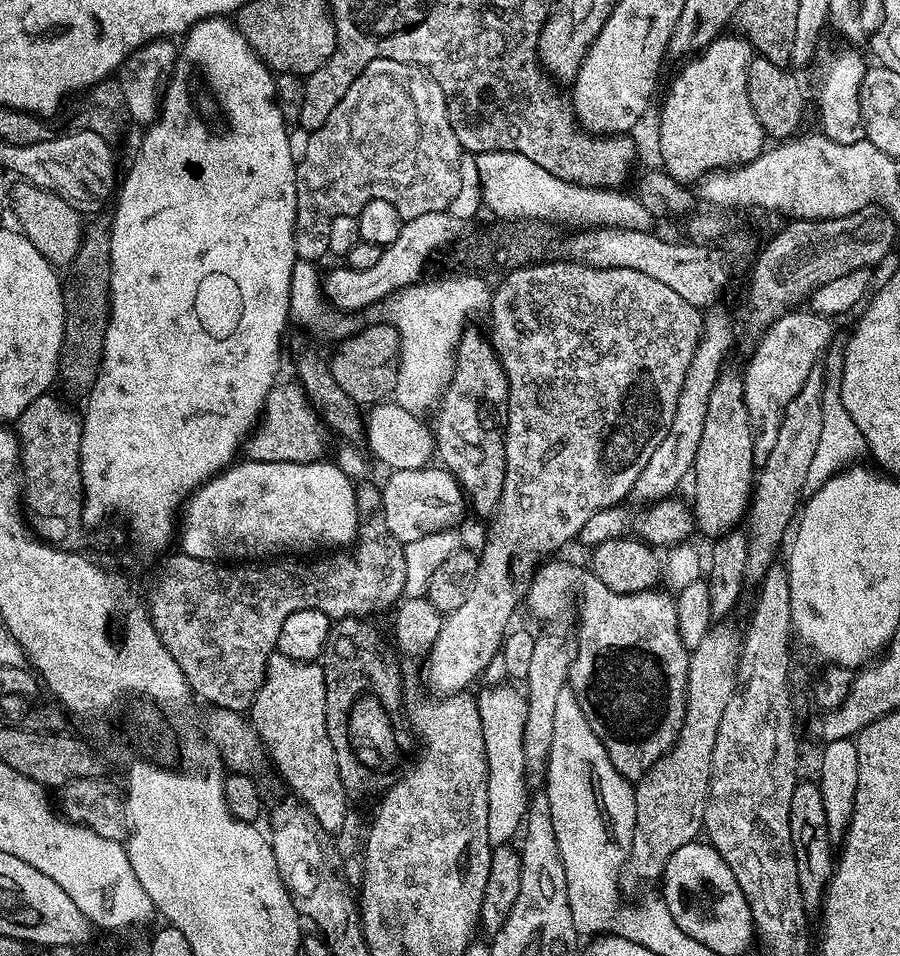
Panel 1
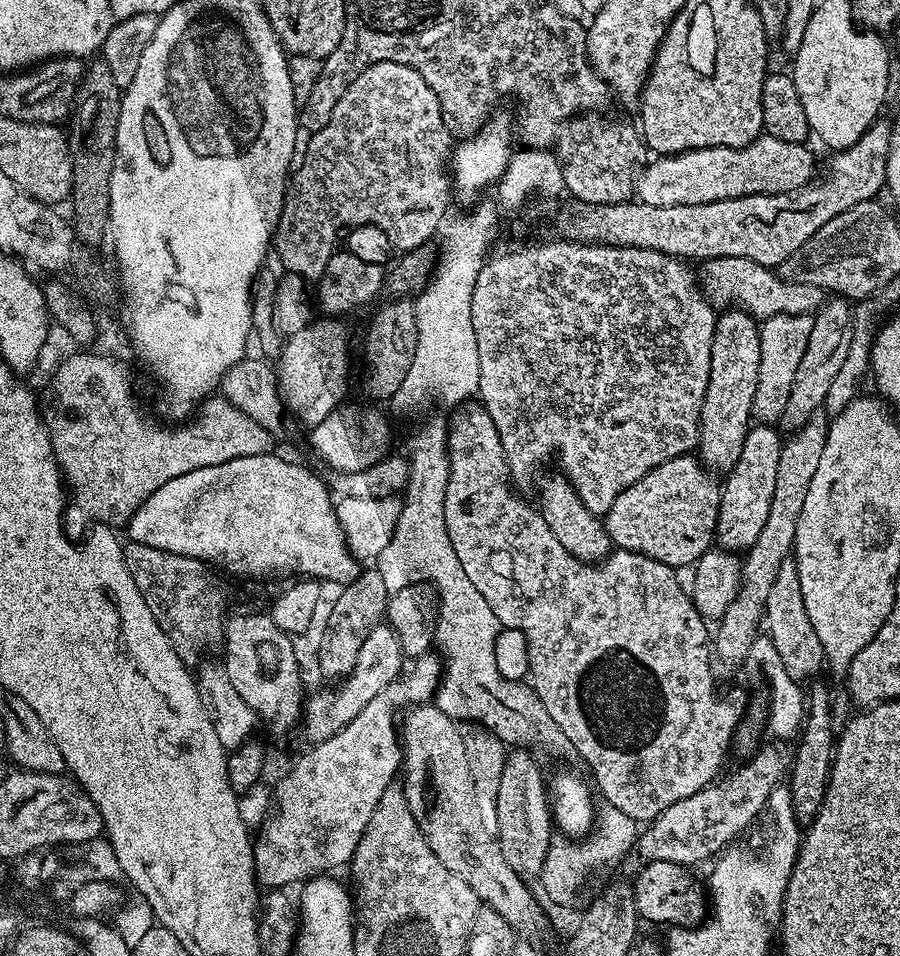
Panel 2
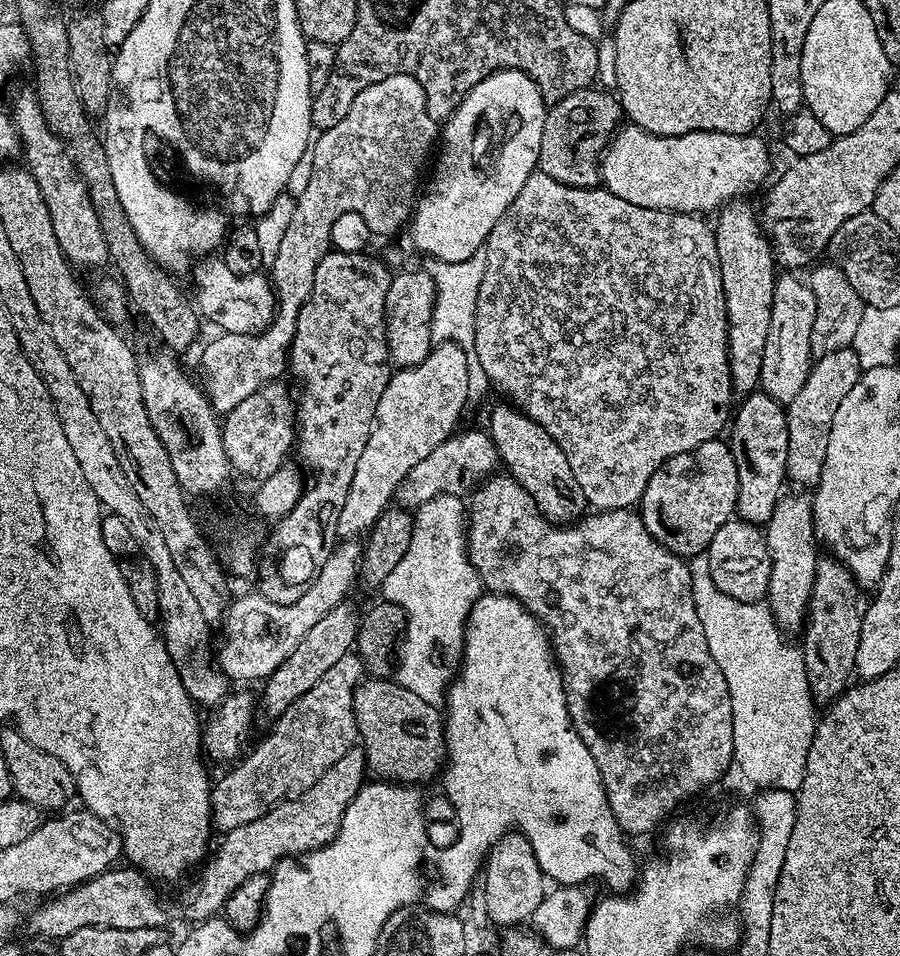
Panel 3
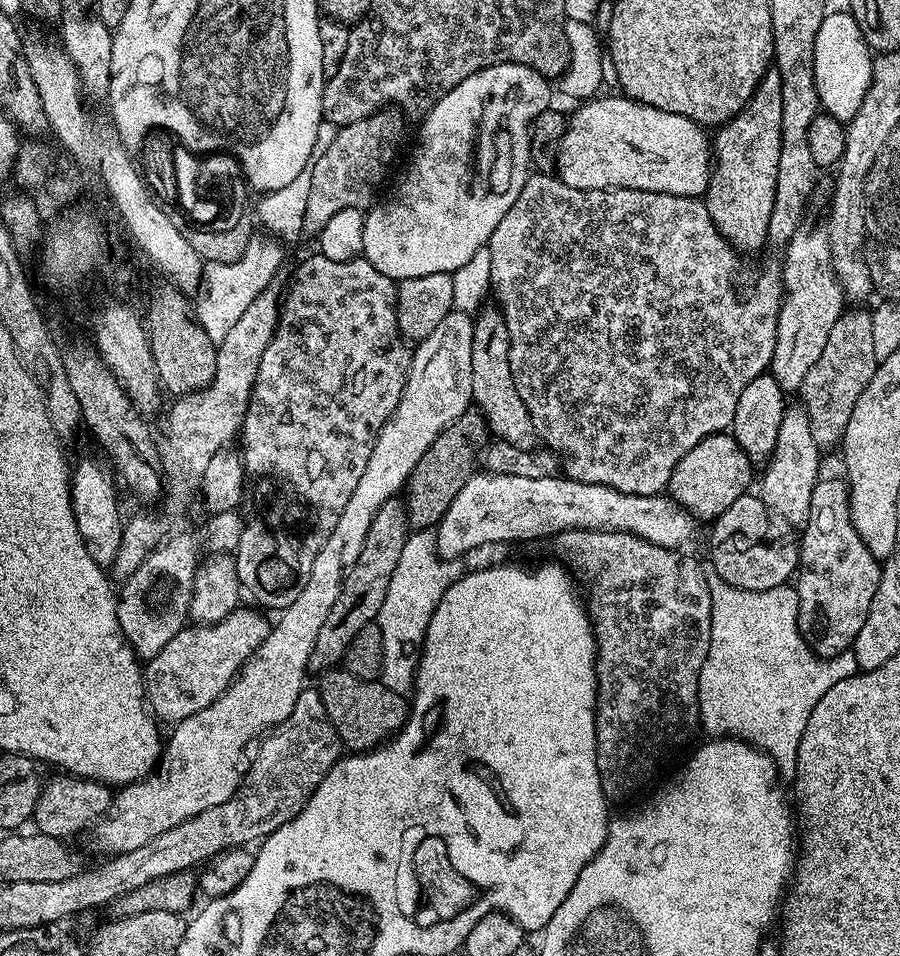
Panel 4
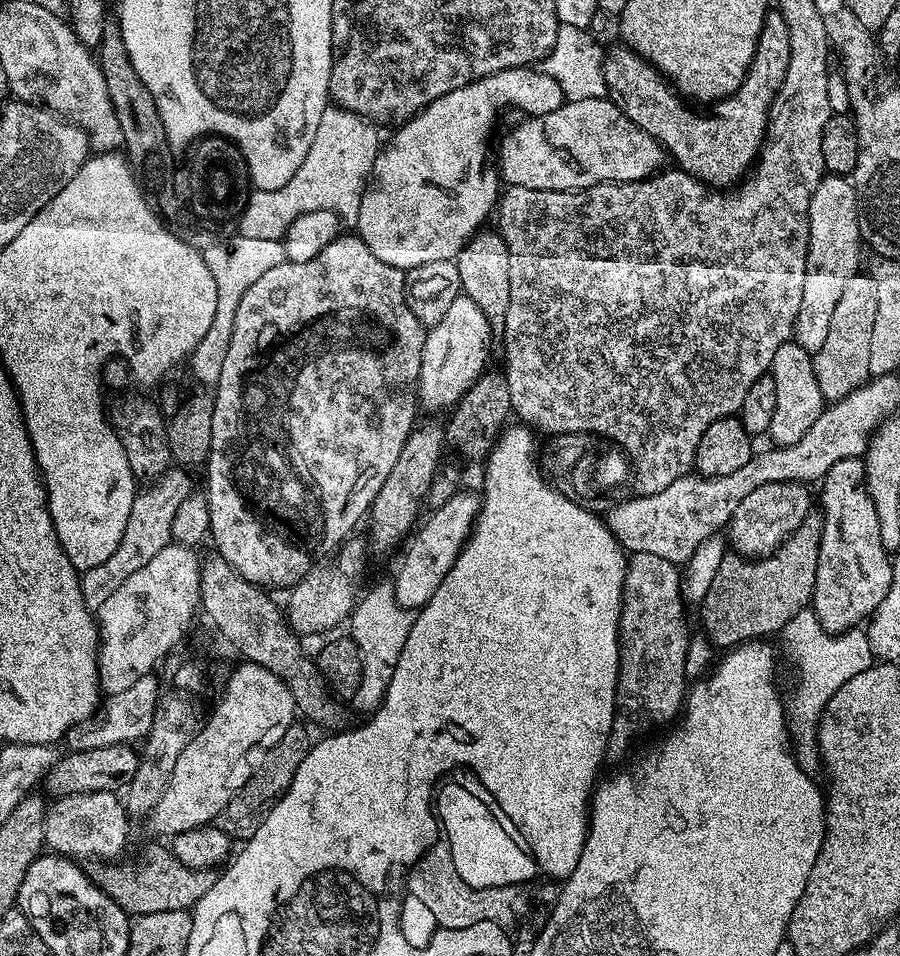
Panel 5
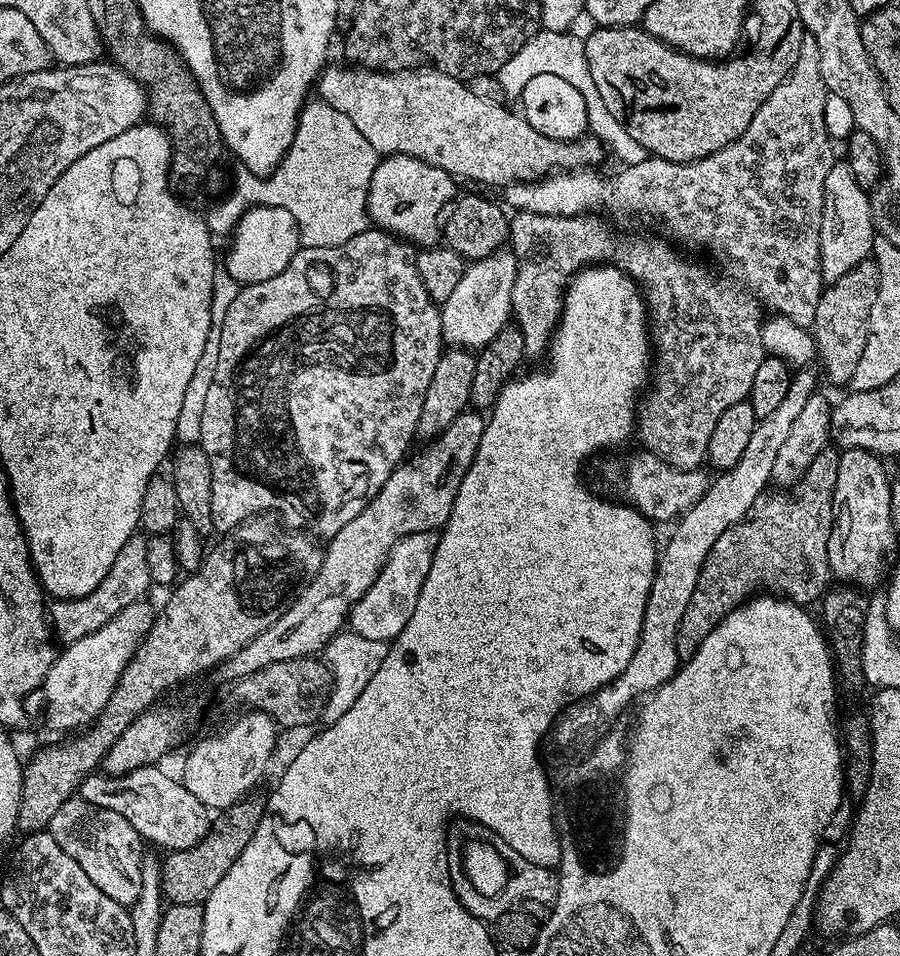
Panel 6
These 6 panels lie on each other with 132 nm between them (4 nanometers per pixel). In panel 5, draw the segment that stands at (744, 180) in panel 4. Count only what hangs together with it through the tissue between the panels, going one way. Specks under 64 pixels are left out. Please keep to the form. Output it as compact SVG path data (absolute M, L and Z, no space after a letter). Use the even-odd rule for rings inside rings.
M770 10L766 14L764 19L764 29L758 40L758 46L754 52L754 59L750 70L746 74L746 78L742 82L742 86L734 94L730 94L724 100L718 100L709 103L707 106L699 112L699 107L693 106L691 103L685 102L677 93L674 91L671 84L665 82L660 73L656 71L656 67L649 64L648 61L642 59L637 52L627 46L619 46L620 48L608 48L604 53L604 81L608 87L607 99L614 102L614 106L618 106L618 110L622 110L622 114L626 114L626 118L630 118L630 122L634 122L636 126L642 130L646 130L646 134L650 134L659 144L663 144L664 151L669 157L672 156L677 160L679 171L688 172L696 180L701 180L703 184L707 184L716 190L728 190L733 186L741 183L747 177L748 173L752 171L759 155L760 148L764 144L764 135L768 133L768 115L772 110L772 103L774 98L778 94L778 90L782 86L782 82L786 78L786 66L790 66L790 30L786 30L786 18L782 18L782 14L778 10Z

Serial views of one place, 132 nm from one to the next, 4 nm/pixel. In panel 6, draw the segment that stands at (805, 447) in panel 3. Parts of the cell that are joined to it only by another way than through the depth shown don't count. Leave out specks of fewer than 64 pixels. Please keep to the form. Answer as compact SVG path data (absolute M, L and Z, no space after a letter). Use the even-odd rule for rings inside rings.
M869 258L854 266L850 274L842 274L842 278L831 281L821 291L810 331L816 338L819 367L822 372L824 367L824 372L832 384L848 386L852 383L858 358L862 358L862 349L866 346L870 306L874 306L874 298L878 294L879 277L876 261Z

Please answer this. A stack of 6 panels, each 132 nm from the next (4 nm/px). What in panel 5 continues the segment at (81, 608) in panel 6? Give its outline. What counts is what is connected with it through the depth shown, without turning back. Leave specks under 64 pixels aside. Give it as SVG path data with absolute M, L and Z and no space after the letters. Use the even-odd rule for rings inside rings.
M172 466L155 486L149 487L152 488L149 492L137 491L134 506L130 506L130 518L126 518L126 530L122 530L122 542L118 542L118 550L114 550L114 554L110 554L102 566L94 566L81 575L80 589L88 608L99 609L130 574L137 573L154 554L173 543L174 514L178 514L178 506L182 506L182 502L186 502L186 498L194 492L192 480L184 472L187 471L183 467Z

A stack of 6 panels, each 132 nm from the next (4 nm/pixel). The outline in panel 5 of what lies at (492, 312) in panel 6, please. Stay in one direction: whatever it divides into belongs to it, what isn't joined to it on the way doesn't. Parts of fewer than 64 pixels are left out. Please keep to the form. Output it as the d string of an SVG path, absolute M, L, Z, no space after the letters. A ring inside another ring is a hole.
M461 294L454 298L450 310L442 317L442 322L427 329L422 346L422 370L418 389L418 404L428 412L440 412L455 408L456 404L470 390L480 373L489 367L488 343L494 339L491 324L486 314L478 310L469 296Z

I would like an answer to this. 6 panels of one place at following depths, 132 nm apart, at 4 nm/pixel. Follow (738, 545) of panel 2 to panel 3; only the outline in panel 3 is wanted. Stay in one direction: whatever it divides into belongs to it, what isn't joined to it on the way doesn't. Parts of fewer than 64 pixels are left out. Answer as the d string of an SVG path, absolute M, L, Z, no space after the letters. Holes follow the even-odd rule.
M763 390L747 393L739 401L730 420L734 466L738 466L738 502L735 515L747 524L767 525L785 491L788 467L788 413L785 405L770 398ZM740 408L740 409L739 409ZM784 488L784 489L783 489Z

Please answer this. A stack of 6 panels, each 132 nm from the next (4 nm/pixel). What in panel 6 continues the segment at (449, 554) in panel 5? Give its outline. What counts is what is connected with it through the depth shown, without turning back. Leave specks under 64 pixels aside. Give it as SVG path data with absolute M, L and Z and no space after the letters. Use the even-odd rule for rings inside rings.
M419 532L396 543L378 578L374 578L374 586L370 586L370 590L362 594L362 598L349 612L346 624L351 631L362 634L362 638L385 642L391 642L398 634L402 634L402 626L410 622L410 614L414 614L416 609L422 582L426 582L430 574L430 566L436 557L437 539L436 532Z

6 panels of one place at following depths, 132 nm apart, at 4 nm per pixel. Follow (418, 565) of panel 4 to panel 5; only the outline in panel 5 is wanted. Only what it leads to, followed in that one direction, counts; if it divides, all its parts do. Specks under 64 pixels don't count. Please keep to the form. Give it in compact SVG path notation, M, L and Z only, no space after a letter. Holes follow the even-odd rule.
M391 583L376 584L359 597L352 609L350 617L350 635L362 654L362 678L358 690L350 697L353 709L371 714L384 701L386 690L390 686L390 678L394 678L394 670L398 666L398 658L402 654L402 646L406 646L406 638L410 638L410 626L413 613L396 602L396 589Z

